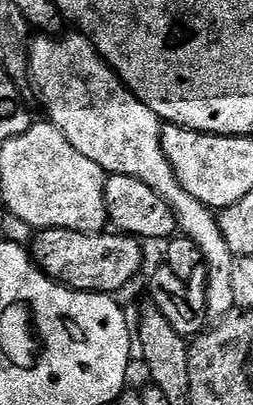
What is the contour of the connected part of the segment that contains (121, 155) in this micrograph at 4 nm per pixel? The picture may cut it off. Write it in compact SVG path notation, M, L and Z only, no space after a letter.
M86 35L67 36L36 36L36 41L31 45L31 53L29 49L29 73L31 69L32 75L35 76L35 85L39 88L44 103L47 104L48 114L46 113L46 116L52 125L56 125L62 131L65 139L69 139L69 143L73 143L73 147L77 147L77 151L81 151L81 155L93 159L93 163L97 163L97 167L101 167L108 175L116 173L117 175L129 175L133 179L141 179L141 183L153 187L161 195L161 199L165 199L165 203L169 203L169 207L175 210L175 218L179 221L182 236L193 239L193 243L197 243L197 247L201 247L203 252L206 273L208 272L207 285L205 284L208 318L222 319L228 316L236 308L233 299L233 267L237 258L229 251L229 243L225 243L225 239L221 235L218 216L206 205L193 199L193 195L189 195L189 191L185 191L185 187L181 187L181 183L177 183L177 175L173 171L161 143L163 125L159 116L149 107L145 107L145 103L141 103L141 99L137 99L137 95L131 93L122 79L115 74L115 70L95 50L90 37Z

